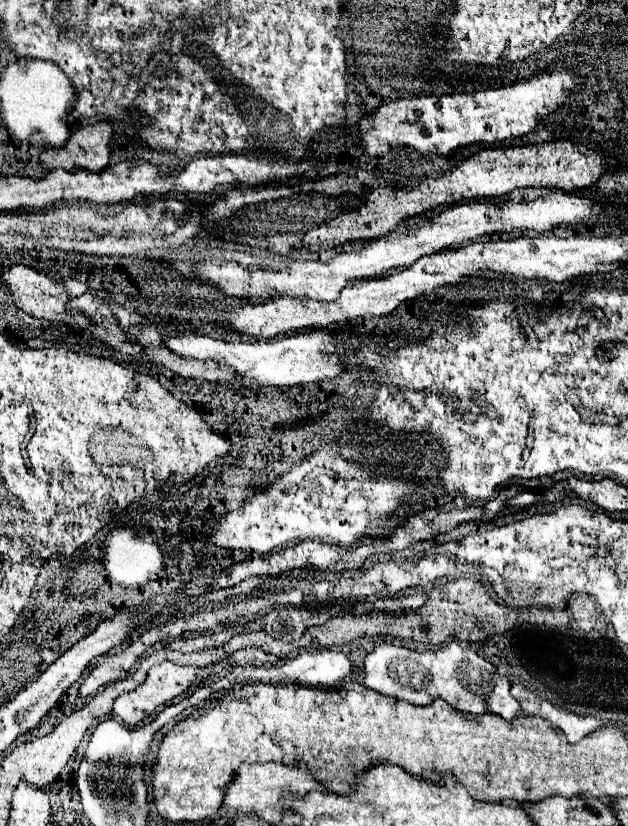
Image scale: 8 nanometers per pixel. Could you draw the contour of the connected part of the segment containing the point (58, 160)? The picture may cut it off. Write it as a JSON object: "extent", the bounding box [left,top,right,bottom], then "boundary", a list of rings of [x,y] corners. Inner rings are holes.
{"extent":[41,122,113,172],"boundary":[[[97,122],[83,126],[67,140],[65,148],[49,148],[41,154],[41,166],[45,172],[53,168],[63,170],[89,170],[101,172],[107,168],[111,158],[113,126],[109,122]]]}

